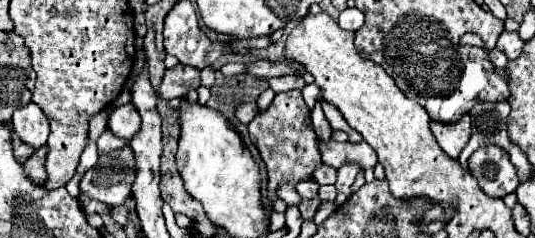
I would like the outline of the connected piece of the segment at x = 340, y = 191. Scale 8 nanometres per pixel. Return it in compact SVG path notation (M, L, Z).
M343 164L339 170L337 170L337 182L335 182L335 188L337 188L337 200L335 204L341 206L343 202L349 200L351 196L351 184L355 180L355 176L359 174L361 166L357 164Z

